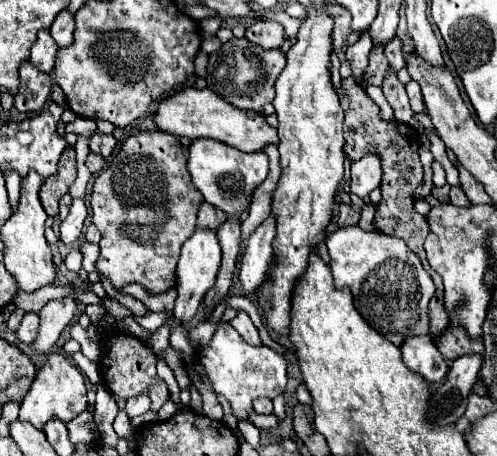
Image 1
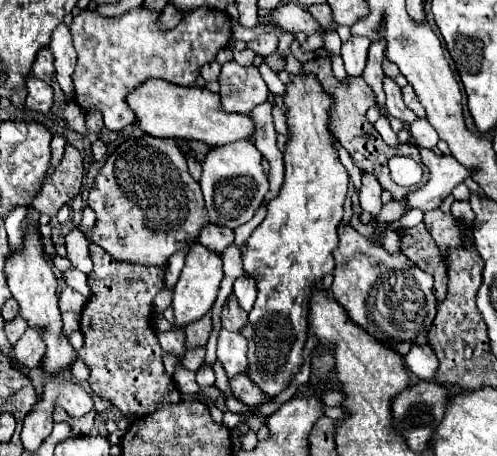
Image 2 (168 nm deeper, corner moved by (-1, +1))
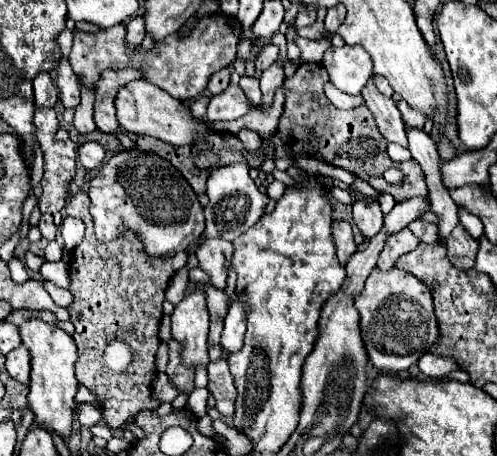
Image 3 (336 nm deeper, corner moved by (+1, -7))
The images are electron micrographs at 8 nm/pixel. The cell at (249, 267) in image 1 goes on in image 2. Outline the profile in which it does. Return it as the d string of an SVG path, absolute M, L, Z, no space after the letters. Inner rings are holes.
M242 276L240 280L234 282L234 296L238 298L240 306L250 312L252 310L252 304L256 300L256 288L254 288L254 280L250 280L250 276Z

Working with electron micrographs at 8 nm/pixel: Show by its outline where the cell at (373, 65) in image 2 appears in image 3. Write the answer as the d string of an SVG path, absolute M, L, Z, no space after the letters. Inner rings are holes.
M372 80L362 90L362 96L364 96L364 102L366 102L368 110L374 114L376 124L378 124L382 136L388 142L396 142L396 144L408 148L408 138L406 138L406 132L404 132L404 122L402 122L400 112L396 110L396 102L392 98L382 96L376 90Z

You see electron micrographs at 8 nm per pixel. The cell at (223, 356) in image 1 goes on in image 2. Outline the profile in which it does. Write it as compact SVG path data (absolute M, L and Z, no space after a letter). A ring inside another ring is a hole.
M220 330L220 336L218 336L218 360L220 360L222 368L226 370L228 378L234 378L238 374L250 376L246 352L248 352L248 344L246 344L246 338L242 334Z

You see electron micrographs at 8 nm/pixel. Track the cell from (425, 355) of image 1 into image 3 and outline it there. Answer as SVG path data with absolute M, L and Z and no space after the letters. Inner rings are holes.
M426 352L418 360L418 368L428 378L442 378L442 376L458 370L458 364L452 358L448 358L448 356L434 356L434 354Z

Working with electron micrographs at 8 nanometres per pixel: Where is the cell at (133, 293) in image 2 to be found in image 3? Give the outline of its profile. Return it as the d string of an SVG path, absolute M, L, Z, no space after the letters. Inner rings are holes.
M76 192L70 196L66 206L68 216L76 216L86 224L86 236L70 252L70 286L68 290L74 296L74 302L66 308L70 314L70 322L74 324L74 342L78 346L78 360L76 360L76 378L82 386L90 388L94 394L104 398L104 420L110 428L120 428L130 416L148 408L154 410L158 402L152 400L152 382L156 378L156 350L160 344L158 338L158 324L162 318L162 300L164 290L170 278L186 266L188 254L182 252L182 258L154 258L144 252L144 242L136 238L134 232L122 232L116 240L108 244L100 244L94 236L92 216L88 212L88 194Z

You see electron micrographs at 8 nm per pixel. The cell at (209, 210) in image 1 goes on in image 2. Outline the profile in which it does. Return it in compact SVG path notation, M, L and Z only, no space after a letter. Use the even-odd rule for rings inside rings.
M206 224L198 236L198 242L214 252L222 252L228 244L234 242L234 232L230 228L222 228L218 224Z

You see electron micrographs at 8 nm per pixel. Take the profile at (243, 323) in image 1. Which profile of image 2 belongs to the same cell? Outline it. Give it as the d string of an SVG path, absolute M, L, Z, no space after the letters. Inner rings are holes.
M228 296L228 306L222 310L222 328L230 332L242 332L246 320L248 314L242 312L242 308L238 308L238 300L234 296Z

